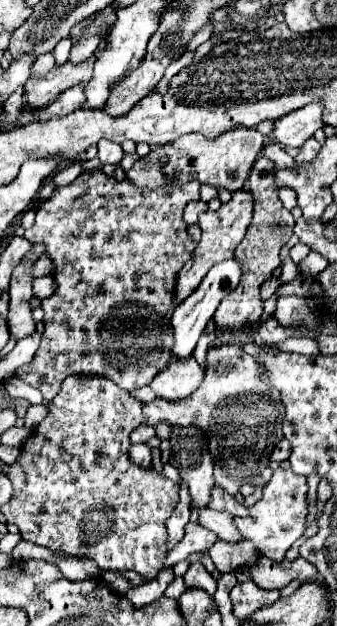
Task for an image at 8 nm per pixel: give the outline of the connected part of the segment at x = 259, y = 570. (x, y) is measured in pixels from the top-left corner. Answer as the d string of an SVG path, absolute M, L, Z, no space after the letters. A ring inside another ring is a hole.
M261 556L255 564L249 566L251 572L251 580L263 588L263 590L275 590L275 588L285 588L291 580L300 582L309 582L315 574L317 568L313 564L309 564L307 560L303 560L301 556L289 561L287 559L283 562L273 562L265 556Z

